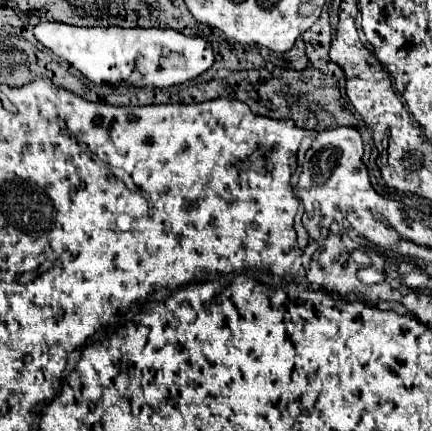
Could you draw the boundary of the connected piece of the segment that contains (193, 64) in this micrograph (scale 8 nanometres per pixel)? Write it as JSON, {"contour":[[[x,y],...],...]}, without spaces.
{"contour":[[[39,23],[35,39],[71,63],[95,85],[123,83],[133,71],[141,73],[137,87],[171,87],[199,77],[213,65],[213,51],[201,37],[185,37],[175,29],[123,29],[73,27],[65,23]]]}

